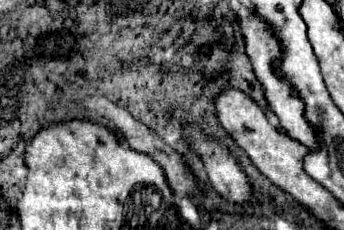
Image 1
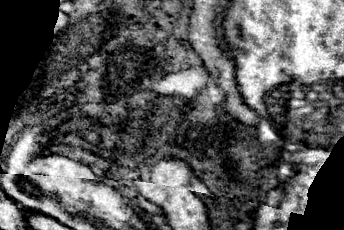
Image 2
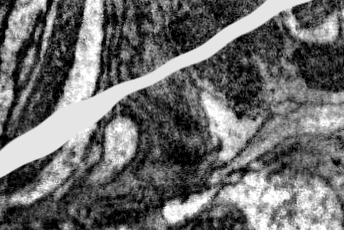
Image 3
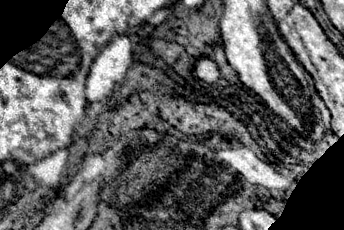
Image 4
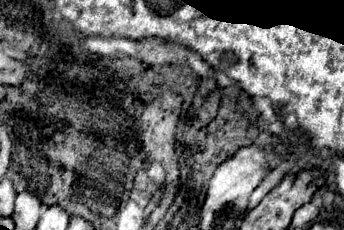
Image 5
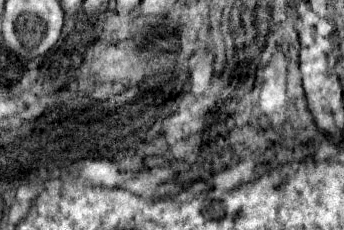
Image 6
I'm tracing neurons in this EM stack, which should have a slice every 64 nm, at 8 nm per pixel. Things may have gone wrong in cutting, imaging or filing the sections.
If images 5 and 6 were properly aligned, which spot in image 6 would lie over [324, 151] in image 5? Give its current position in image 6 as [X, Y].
[342, 169]

